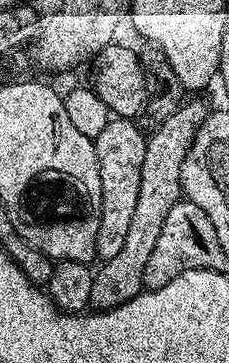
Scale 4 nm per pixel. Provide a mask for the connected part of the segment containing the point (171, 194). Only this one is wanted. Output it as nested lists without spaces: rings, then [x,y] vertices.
[[[183,101],[172,116],[149,131],[144,152],[144,168],[140,168],[140,196],[136,196],[136,208],[132,215],[132,224],[128,227],[128,237],[124,240],[124,248],[116,252],[116,256],[105,259],[102,267],[97,267],[90,306],[95,311],[111,310],[136,295],[142,293],[144,287],[144,264],[148,264],[148,256],[152,256],[152,248],[156,248],[156,239],[160,236],[160,228],[164,228],[164,216],[182,197],[182,181],[180,168],[184,164],[184,156],[188,156],[188,148],[192,148],[192,140],[198,131],[198,125],[206,119],[208,107],[202,102]]]

